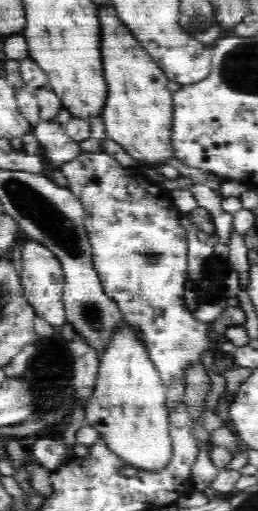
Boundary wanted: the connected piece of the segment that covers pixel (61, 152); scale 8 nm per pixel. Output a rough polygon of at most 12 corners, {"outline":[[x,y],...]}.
{"outline":[[38,122],[40,154],[56,167],[83,153],[63,125]]}

